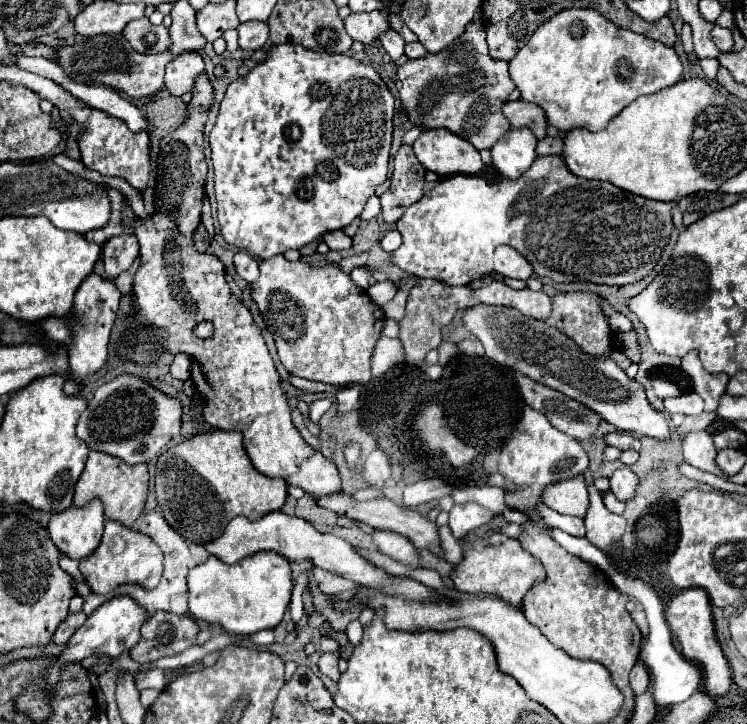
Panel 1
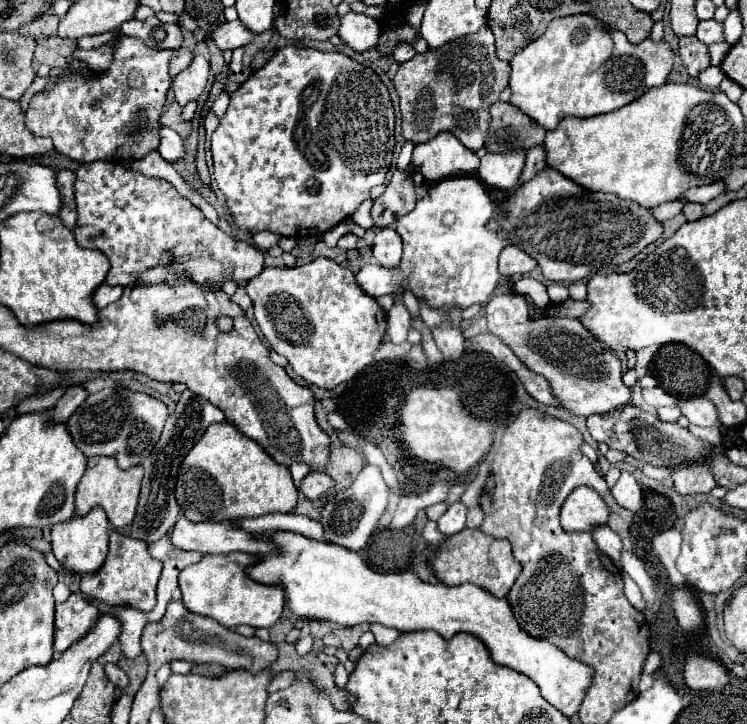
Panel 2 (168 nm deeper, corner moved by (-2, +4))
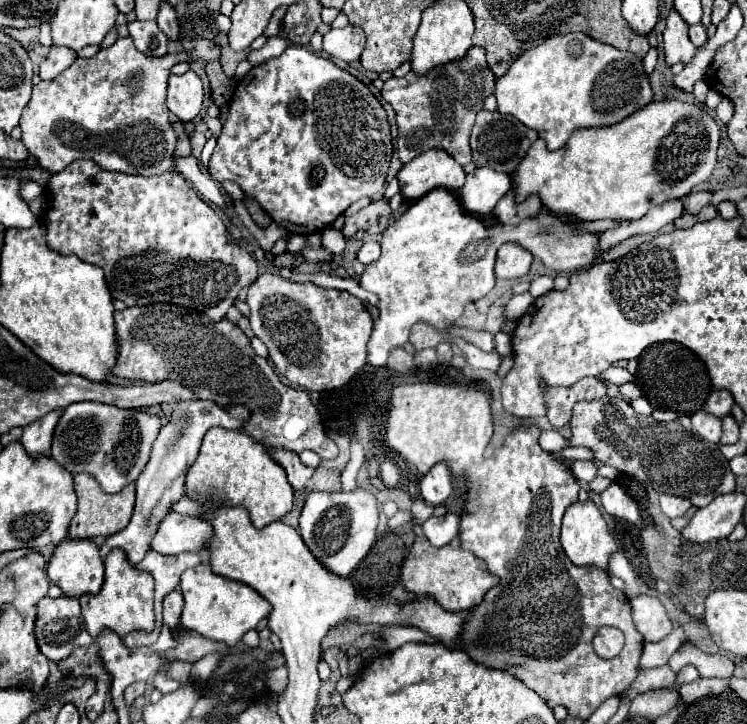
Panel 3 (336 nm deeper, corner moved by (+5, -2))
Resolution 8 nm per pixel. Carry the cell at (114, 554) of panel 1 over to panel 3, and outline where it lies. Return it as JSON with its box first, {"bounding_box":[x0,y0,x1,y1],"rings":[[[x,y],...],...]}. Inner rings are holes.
{"bounding_box":[80,550,154,636],"rings":[[[110,550],[106,560],[106,574],[104,574],[104,584],[98,594],[82,594],[80,606],[82,606],[82,616],[86,622],[86,628],[92,636],[100,634],[100,630],[110,628],[118,636],[126,636],[132,630],[152,630],[154,628],[154,608],[152,608],[152,598],[154,598],[154,578],[132,566],[122,550]]]}

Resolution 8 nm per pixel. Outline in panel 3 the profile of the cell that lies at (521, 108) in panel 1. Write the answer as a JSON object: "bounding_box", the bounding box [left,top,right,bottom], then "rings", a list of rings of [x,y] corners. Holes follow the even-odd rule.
{"bounding_box":[470,110,538,174],"rings":[[[482,110],[476,116],[476,124],[470,136],[470,146],[472,146],[472,162],[476,166],[488,166],[506,174],[512,174],[516,166],[524,160],[524,154],[528,152],[528,146],[536,142],[538,134],[530,128],[526,128],[522,122],[512,118],[510,114],[498,114],[498,112],[488,112]]]}

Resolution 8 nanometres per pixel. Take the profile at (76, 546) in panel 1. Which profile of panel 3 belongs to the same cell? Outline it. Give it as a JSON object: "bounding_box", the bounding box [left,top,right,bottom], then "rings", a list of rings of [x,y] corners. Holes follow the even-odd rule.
{"bounding_box":[48,538,104,596],"rings":[[[64,538],[54,546],[54,554],[48,560],[48,578],[56,584],[66,596],[96,594],[104,580],[104,564],[100,558],[100,548],[90,538]]]}

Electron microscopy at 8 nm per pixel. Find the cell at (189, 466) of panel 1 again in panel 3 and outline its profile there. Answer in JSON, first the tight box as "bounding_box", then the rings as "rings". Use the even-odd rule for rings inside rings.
{"bounding_box":[186,428,294,528],"rings":[[[210,428],[202,440],[198,458],[186,474],[186,496],[198,504],[218,502],[248,510],[252,524],[264,528],[292,510],[294,490],[286,480],[284,468],[272,460],[268,450],[238,430]]]}

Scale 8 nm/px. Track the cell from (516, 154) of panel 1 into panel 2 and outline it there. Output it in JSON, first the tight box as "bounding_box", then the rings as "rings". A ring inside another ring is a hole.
{"bounding_box":[477,152,525,190],"rings":[[[515,152],[515,156],[485,154],[481,158],[477,178],[491,188],[513,190],[517,186],[523,164],[525,164],[525,152]]]}

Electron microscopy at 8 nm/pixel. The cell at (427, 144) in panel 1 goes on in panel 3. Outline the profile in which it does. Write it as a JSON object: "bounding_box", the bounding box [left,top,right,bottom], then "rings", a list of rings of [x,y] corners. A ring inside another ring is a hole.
{"bounding_box":[398,150,464,200],"rings":[[[428,150],[398,172],[400,190],[408,200],[418,200],[434,188],[460,190],[464,178],[464,168],[446,150]]]}

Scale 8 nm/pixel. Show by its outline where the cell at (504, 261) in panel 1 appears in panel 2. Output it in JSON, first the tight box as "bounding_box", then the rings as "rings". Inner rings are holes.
{"bounding_box":[499,246,537,276],"rings":[[[517,246],[503,248],[503,252],[499,256],[499,272],[503,276],[523,276],[523,274],[531,272],[535,266],[537,266],[537,262]]]}

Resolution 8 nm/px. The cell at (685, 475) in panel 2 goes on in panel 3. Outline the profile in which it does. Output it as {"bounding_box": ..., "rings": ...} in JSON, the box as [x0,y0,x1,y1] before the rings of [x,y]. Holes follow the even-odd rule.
{"bounding_box":[660,496,690,518],"rings":[[[660,496],[660,506],[666,516],[678,518],[690,508],[690,500],[682,496]]]}

